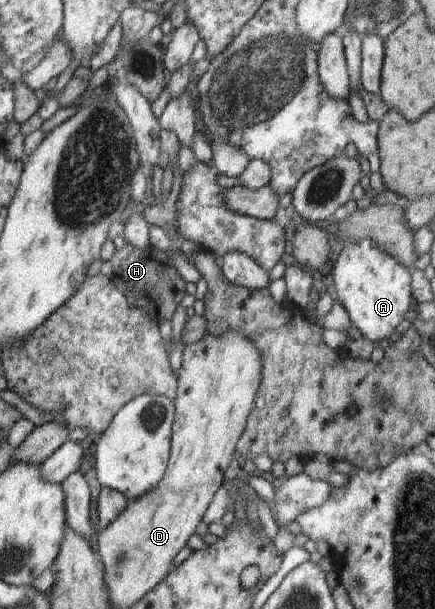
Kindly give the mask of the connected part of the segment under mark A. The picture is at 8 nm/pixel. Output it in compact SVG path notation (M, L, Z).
M364 238L341 248L334 259L331 274L337 299L348 313L353 326L362 332L363 338L375 345L380 340L390 339L412 304L411 270L374 246L370 238Z

